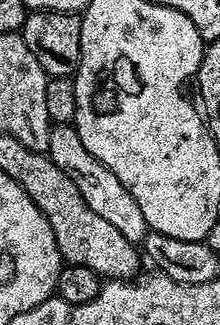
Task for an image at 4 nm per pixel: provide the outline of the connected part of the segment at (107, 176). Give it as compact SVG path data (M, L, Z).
M75 124L52 126L47 154L49 159L74 182L74 187L78 187L78 192L82 195L86 207L90 207L90 211L102 215L102 219L107 219L124 238L130 239L133 243L143 242L150 231L146 215L142 215L138 203L134 203L134 195L130 195L130 191L122 187L118 175L114 175L110 167L98 163L98 159L94 159L94 155L90 155L90 151L82 147L82 139L78 139Z

